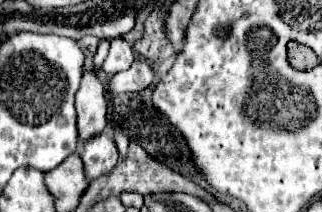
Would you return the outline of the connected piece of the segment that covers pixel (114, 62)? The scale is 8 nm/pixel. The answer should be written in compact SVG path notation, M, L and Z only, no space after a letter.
M113 38L111 40L111 48L109 48L109 56L103 62L103 70L107 74L117 74L123 68L129 68L129 64L133 60L135 60L133 48L123 38Z

